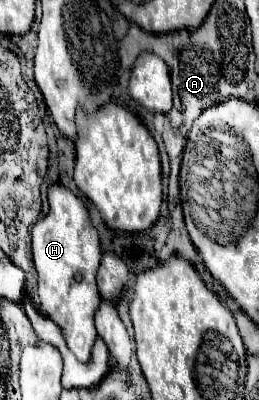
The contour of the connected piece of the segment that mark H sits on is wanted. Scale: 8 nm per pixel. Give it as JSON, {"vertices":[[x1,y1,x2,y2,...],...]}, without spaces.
{"vertices":[[63,184,49,186,49,214,31,228,33,236,33,262,39,274,39,300,41,310,65,334,71,352,87,362,91,356,95,330,95,310,99,306,99,290,95,272,101,260,101,244,97,228,91,224,87,206]]}

